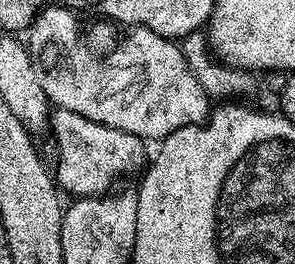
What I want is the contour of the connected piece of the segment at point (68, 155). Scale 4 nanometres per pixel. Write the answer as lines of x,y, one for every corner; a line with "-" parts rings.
61,109
53,112
53,123
54,143
58,146
56,182
63,192
71,191
71,196
93,197
107,194
113,188
110,186
125,171
134,171
147,162
147,144
132,133
124,133
120,129
100,125
96,121
88,121
88,117
80,117
80,113

